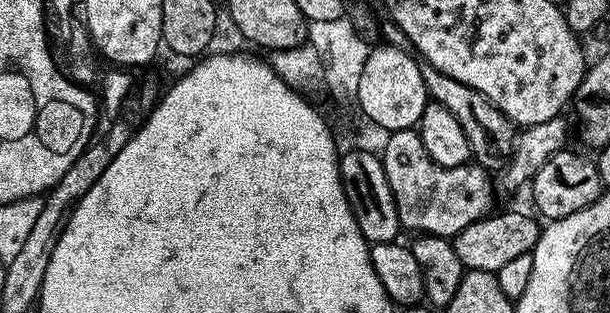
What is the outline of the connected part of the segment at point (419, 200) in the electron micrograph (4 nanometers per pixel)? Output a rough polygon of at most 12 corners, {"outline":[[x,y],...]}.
{"outline":[[416,129],[382,162],[405,232],[455,237],[489,210],[483,166],[443,167]]}

